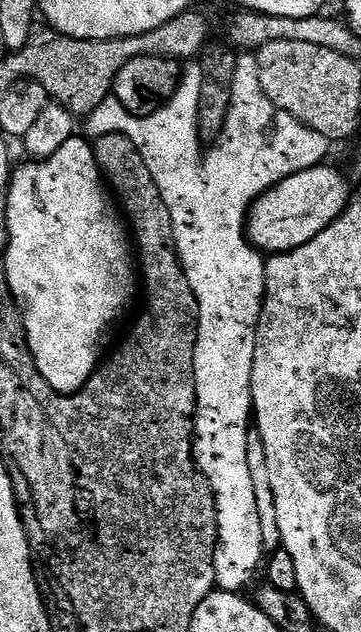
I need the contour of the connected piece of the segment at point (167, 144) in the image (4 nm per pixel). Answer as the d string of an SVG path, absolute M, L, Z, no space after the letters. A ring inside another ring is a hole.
M242 52L242 53L239 53L239 54L238 54L238 63L237 63L237 64L236 64L236 72L235 72L235 73L234 73L234 79L233 79L233 80L232 80L232 100L231 100L231 101L230 101L230 111L229 111L229 112L228 112L228 116L227 116L227 117L226 117L226 123L225 123L225 124L224 124L224 128L223 128L223 129L222 129L222 135L221 135L221 136L219 136L219 137L218 137L218 139L216 139L216 141L215 141L215 142L214 142L214 143L213 143L213 145L211 145L211 146L210 146L210 147L209 147L209 149L207 149L207 150L210 150L210 149L211 149L211 150L210 150L210 151L208 151L208 152L207 152L207 154L206 154L206 159L205 159L205 158L204 158L204 154L203 154L203 152L202 152L202 149L204 149L204 146L203 146L203 143L202 143L202 141L201 141L201 138L200 138L200 136L199 136L199 132L198 132L198 120L199 120L199 104L200 104L200 91L201 91L201 85L202 85L202 84L203 84L203 68L202 68L202 63L201 63L201 61L198 61L198 60L190 60L190 61L187 61L187 62L186 62L186 63L185 63L185 66L184 66L184 68L185 68L185 69L183 69L183 72L182 72L182 76L181 76L181 78L180 78L180 79L179 79L179 83L178 83L178 88L177 88L177 92L175 92L175 94L174 94L174 96L173 96L173 98L172 98L172 100L170 100L170 101L169 101L169 102L167 102L167 103L166 103L166 105L165 105L165 106L161 106L161 107L160 107L160 109L158 109L158 110L157 110L157 111L156 111L156 112L154 112L154 113L152 113L152 114L150 114L150 116L148 116L148 117L136 117L136 116L135 116L135 115L134 115L134 114L130 114L130 113L129 113L129 112L128 112L128 111L127 111L127 110L126 110L126 109L125 109L125 108L124 108L124 106L123 106L123 105L122 105L122 104L120 104L120 102L119 102L119 100L118 100L118 98L116 98L116 97L113 97L113 96L111 96L111 97L108 97L108 98L106 98L106 99L105 99L105 100L103 100L103 101L102 101L102 102L101 102L101 103L100 103L100 104L99 104L99 105L97 105L97 106L96 106L96 108L95 108L95 109L94 109L94 110L93 110L93 112L91 112L91 113L90 113L90 114L88 114L88 115L87 115L87 116L86 116L86 117L85 117L85 120L84 120L84 122L86 122L86 130L87 130L87 132L86 132L86 131L85 131L85 133L86 133L86 134L87 134L87 135L89 135L89 137L90 137L90 138L91 138L91 139L94 139L94 140L97 140L97 139L99 139L99 138L103 138L103 137L104 137L104 136L106 136L106 135L112 135L112 134L122 134L122 135L126 135L126 136L128 136L128 138L129 138L129 139L130 139L130 140L132 140L132 142L133 142L133 143L134 143L134 144L135 144L135 145L136 145L136 148L137 148L137 151L138 151L138 152L140 152L140 156L141 156L141 159L142 159L142 160L144 160L144 164L145 164L145 167L146 167L146 168L148 168L148 172L150 172L150 173L152 173L152 178L153 178L153 179L154 179L154 180L155 180L155 181L156 181L156 186L157 186L157 188L158 188L158 189L159 189L159 191L160 191L160 196L161 196L161 199L162 199L162 200L164 200L164 201L165 201L165 207L166 207L166 209L167 209L167 210L168 210L168 212L169 212L169 213L170 213L170 215L171 215L171 216L172 216L172 228L173 228L173 229L174 229L174 247L175 247L175 248L176 248L176 249L177 249L177 250L178 250L178 258L179 258L179 260L180 260L180 261L182 261L182 270L183 270L183 272L184 272L184 273L186 273L186 279L187 279L187 280L188 280L188 284L189 284L189 285L190 285L190 287L191 287L191 288L192 288L192 292L193 292L193 293L194 293L194 301L195 301L195 303L196 303L196 321L197 321L197 323L198 323L198 333L197 333L197 335L196 335L196 337L195 337L195 339L194 339L194 396L195 396L195 399L196 399L196 409L195 409L195 412L194 412L194 417L193 417L193 426L194 426L194 432L195 432L195 436L194 436L194 441L193 441L193 451L194 451L194 460L195 460L195 461L196 461L196 462L197 462L197 465L198 465L198 469L199 469L199 470L201 470L201 471L202 471L202 474L203 474L203 475L204 475L204 477L206 477L206 479L207 479L207 480L208 480L208 484L209 484L209 485L210 485L210 487L211 487L211 488L212 488L212 492L213 492L213 493L214 493L214 503L215 503L215 504L216 504L216 512L217 512L217 513L218 513L218 545L217 545L217 546L215 546L215 548L214 548L214 571L215 571L215 572L216 572L216 586L217 586L217 589L219 589L219 590L228 590L228 591L231 591L231 592L242 592L242 591L245 591L245 589L244 589L244 588L245 588L245 586L246 586L246 585L248 585L248 584L249 584L249 582L250 582L250 577L252 577L252 576L253 576L253 574L254 574L254 569L256 569L256 568L257 568L257 566L258 566L258 565L259 565L259 566L258 566L258 569L259 569L259 567L261 567L261 566L262 566L262 565L263 565L263 562L264 562L264 549L263 549L263 544L262 544L262 540L261 540L261 528L260 528L260 519L259 519L259 513L258 513L258 511L257 511L257 510L256 510L256 495L255 495L255 491L254 491L254 488L253 488L253 486L252 486L252 479L251 479L251 473L250 473L250 472L248 472L248 459L247 459L247 445L248 445L248 432L249 432L249 430L250 430L250 428L251 428L251 426L252 426L252 403L251 403L251 401L250 401L250 385L251 385L251 384L252 384L252 364L253 364L253 363L254 363L254 357L255 357L255 356L256 356L256 336L257 336L257 335L258 335L258 321L259 321L259 320L260 320L260 316L261 316L261 315L262 315L262 300L263 300L263 298L265 298L265 297L266 297L266 264L267 264L267 259L266 259L266 258L265 258L265 257L263 257L263 255L262 255L262 254L261 254L261 253L259 253L259 251L258 251L258 250L257 250L257 249L255 249L255 247L253 247L253 246L251 246L251 245L250 245L250 239L249 239L249 237L248 237L248 235L247 235L247 233L246 233L246 220L247 220L247 217L248 217L248 215L249 215L249 213L250 213L250 208L251 208L251 206L253 206L253 204L254 204L254 201L256 201L256 199L257 199L257 198L258 198L258 197L259 197L259 196L261 196L261 195L262 195L262 194L264 194L264 193L266 193L266 191L268 191L268 190L270 190L270 189L271 189L271 188L272 188L272 187L274 187L274 186L275 186L275 185L276 185L276 184L277 184L277 183L278 183L278 182L283 182L283 181L284 181L284 179L285 179L285 178L287 178L287 177L288 177L288 176L292 176L292 175L293 175L293 174L295 174L295 173L296 173L296 172L300 172L300 171L301 171L301 170L307 170L307 169L308 169L308 168L312 168L312 167L313 167L313 166L321 166L321 165L323 165L323 163L325 163L325 162L326 162L326 161L327 161L327 158L326 158L326 153L328 153L328 152L329 152L329 150L332 150L332 144L331 144L331 143L330 143L330 142L329 142L329 140L327 140L327 139L326 139L326 138L325 138L325 137L324 137L324 136L320 136L320 132L316 132L316 131L315 131L315 130L313 130L313 129L312 129L312 128L308 128L308 127L307 127L307 126L305 126L305 125L304 125L304 124L300 124L300 120L296 120L296 119L295 119L295 118L293 118L293 116L292 116L292 115L290 115L290 114L289 114L289 113L288 113L288 112L284 112L284 111L283 111L283 110L281 110L281 108L280 108L280 107L278 107L278 106L277 106L277 105L276 105L276 104L272 104L272 100L268 100L268 96L267 96L267 95L266 95L266 93L265 93L265 92L264 92L264 88L260 88L260 72L259 72L259 71L258 71L258 60L257 60L257 57L255 57L255 55L254 55L254 54L253 54L253 53L250 53L250 52ZM166 154L186 154L186 155L184 155L184 156L183 156L183 158L182 158L182 166L183 166L183 170L182 170L182 175L180 175L180 176L179 176L179 178L178 178L178 179L176 179L176 180L175 180L175 182L174 182L174 166L173 166L173 164L172 164L172 163L170 163L170 162L162 162L162 161L164 161L164 160L165 160L165 158L166 158ZM173 182L174 182L174 184L175 184L175 187L174 187L174 188L173 188L173 190L172 190L172 196L171 196L171 195L170 195L170 190L169 190L169 186L170 186L170 185L172 185L172 184L173 184Z

